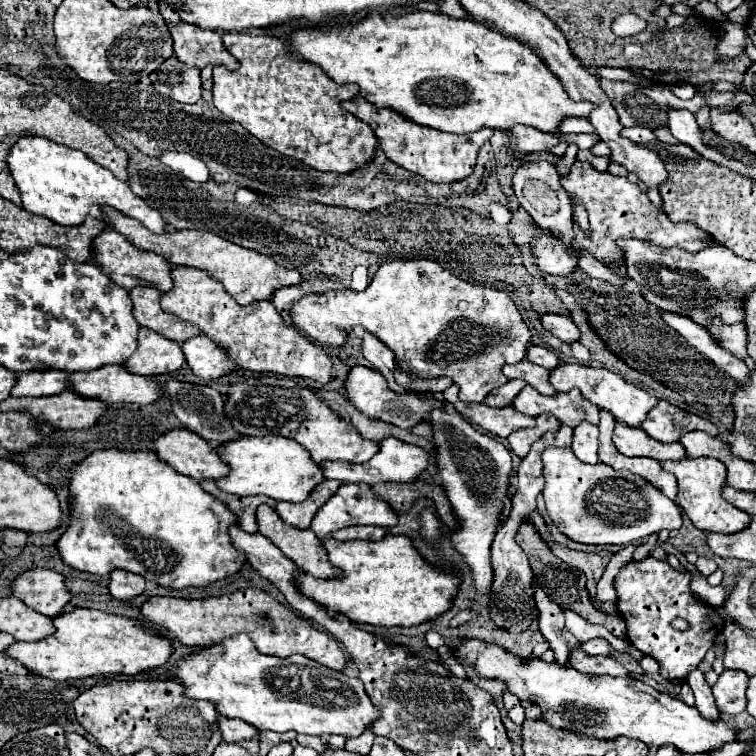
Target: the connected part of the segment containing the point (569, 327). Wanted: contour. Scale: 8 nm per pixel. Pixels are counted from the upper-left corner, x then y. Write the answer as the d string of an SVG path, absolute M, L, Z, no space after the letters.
M544 314L542 324L548 332L552 332L556 338L560 338L566 344L572 344L572 342L580 340L580 330L572 322L570 316L566 318L566 316L558 316L558 314Z

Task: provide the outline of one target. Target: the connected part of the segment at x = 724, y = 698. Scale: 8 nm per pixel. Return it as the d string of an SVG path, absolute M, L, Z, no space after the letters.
M724 670L718 682L712 686L716 706L724 714L740 714L746 710L746 686L748 676L738 670Z

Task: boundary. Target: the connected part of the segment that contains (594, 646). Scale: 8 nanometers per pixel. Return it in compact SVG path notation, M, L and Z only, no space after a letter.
M596 638L596 640L588 640L588 642L580 644L580 650L584 650L588 656L608 656L612 648L606 640Z

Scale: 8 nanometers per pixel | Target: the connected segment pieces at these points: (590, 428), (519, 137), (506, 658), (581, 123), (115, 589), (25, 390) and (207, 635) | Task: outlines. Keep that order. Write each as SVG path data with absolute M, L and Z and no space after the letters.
M582 422L580 426L574 428L574 438L572 438L572 450L574 454L586 462L586 464L596 464L598 462L598 426L590 422Z
M514 126L512 128L512 134L514 134L514 140L512 140L512 146L524 150L524 152L540 152L540 150L550 150L552 146L556 146L560 142L560 134L558 132L540 132L540 130L534 130L530 126Z
M462 640L458 654L476 666L480 676L502 680L520 700L532 700L542 708L542 716L550 726L562 726L582 734L594 734L596 738L640 738L646 744L666 746L672 744L684 754L708 754L720 750L728 742L738 740L738 732L724 720L708 720L694 706L670 698L664 692L654 690L642 680L634 678L588 678L570 666L558 666L556 662L520 660L508 654L500 646L484 644L482 640Z
M570 116L568 122L562 122L560 126L560 132L562 134L580 134L580 132L594 132L594 126L586 120L586 118L574 118Z
M114 570L110 574L108 590L110 590L112 598L116 598L116 600L130 600L144 592L144 584L146 584L144 578L140 578L136 574L130 574L124 570Z
M36 370L18 374L18 382L12 388L12 396L54 396L64 392L68 372L64 370Z
M246 588L234 594L226 594L220 598L206 598L206 600L154 596L148 598L148 602L142 606L142 614L160 628L168 630L170 636L176 636L182 644L188 646L214 646L214 644L222 644L224 638L246 632L256 642L256 648L270 656L302 654L338 672L344 670L348 662L344 650L328 632L316 630L308 620L298 616L292 608L280 604L268 592L258 588Z

